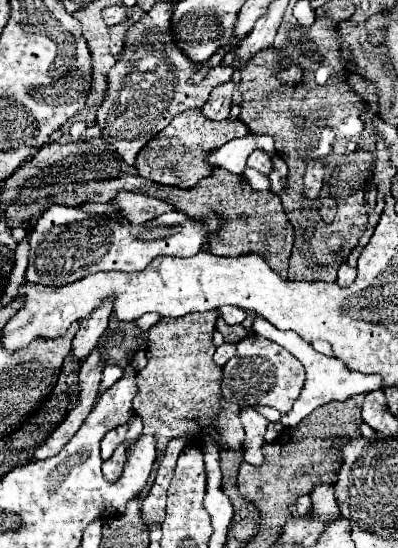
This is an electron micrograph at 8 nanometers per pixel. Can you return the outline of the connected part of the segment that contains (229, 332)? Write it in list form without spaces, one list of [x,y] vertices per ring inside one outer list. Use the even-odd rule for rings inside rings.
[[[217,318],[217,330],[223,334],[225,342],[233,342],[233,344],[239,342],[241,338],[247,338],[249,332],[251,332],[251,330],[243,328],[241,324],[237,324],[237,326],[229,326],[229,324],[225,324],[221,318]]]

